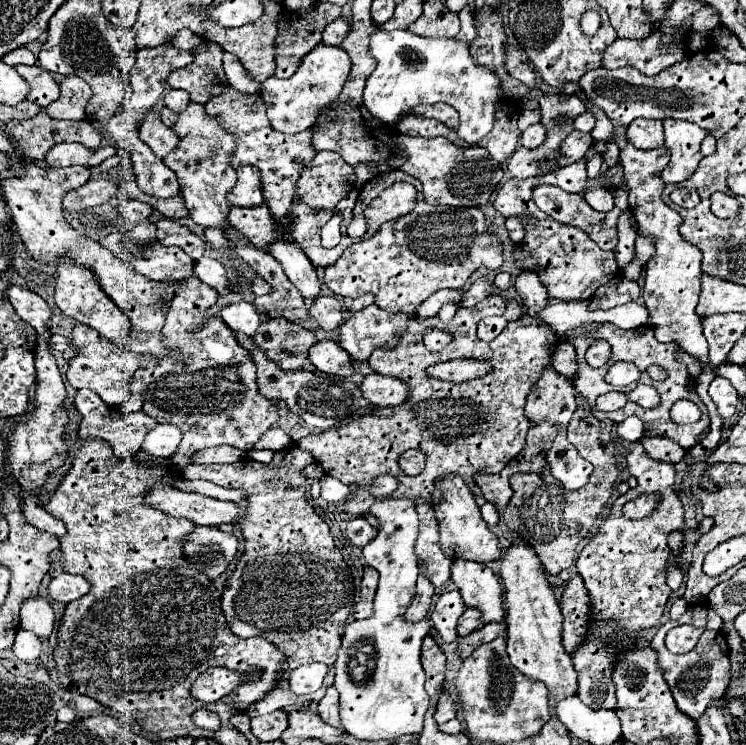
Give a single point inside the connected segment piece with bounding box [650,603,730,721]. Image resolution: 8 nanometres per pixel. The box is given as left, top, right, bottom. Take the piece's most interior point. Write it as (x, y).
(696, 678)

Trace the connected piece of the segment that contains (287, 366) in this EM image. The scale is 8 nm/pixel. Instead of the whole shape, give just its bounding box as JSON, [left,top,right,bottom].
[254,317,318,371]

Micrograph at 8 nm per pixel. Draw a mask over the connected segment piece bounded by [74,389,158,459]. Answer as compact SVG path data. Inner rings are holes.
M80 389L76 393L74 405L76 405L78 413L82 415L82 423L80 423L78 435L82 439L86 439L86 437L98 437L98 439L108 441L112 445L112 449L114 449L114 453L116 453L118 459L126 459L126 457L136 455L140 451L140 447L142 447L142 441L144 441L146 433L158 425L158 421L154 421L154 417L146 417L146 413L142 413L142 411L138 411L138 413L118 413L116 407L106 405L90 389Z

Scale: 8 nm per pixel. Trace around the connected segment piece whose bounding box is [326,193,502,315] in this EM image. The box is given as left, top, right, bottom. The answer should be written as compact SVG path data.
M418 193L418 201L412 213L384 223L380 227L380 233L376 231L370 239L346 247L342 257L334 265L326 267L326 285L336 295L350 299L356 299L364 293L374 293L376 305L384 311L416 315L420 303L424 303L432 293L440 289L462 289L476 269L486 267L490 271L498 271L500 265L502 245L492 233L488 233L484 215L478 207L454 209L446 205L428 205L424 197Z

